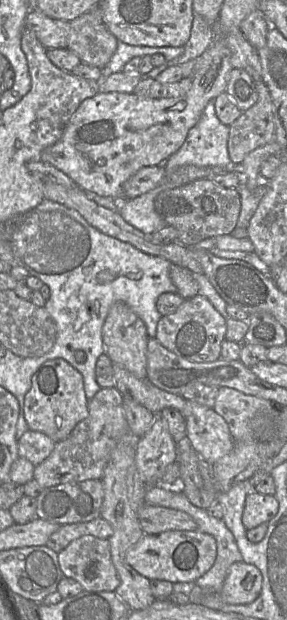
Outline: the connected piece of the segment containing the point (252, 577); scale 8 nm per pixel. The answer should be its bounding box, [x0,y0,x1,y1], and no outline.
[220,562,261,604]

